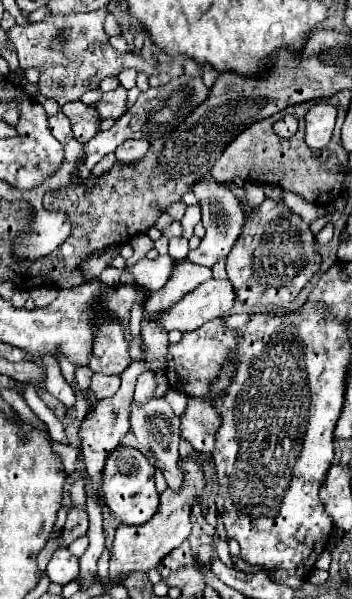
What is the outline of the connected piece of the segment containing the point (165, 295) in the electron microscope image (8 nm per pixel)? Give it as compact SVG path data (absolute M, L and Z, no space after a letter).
M178 261L174 267L174 275L170 277L170 281L156 291L150 301L144 303L144 317L154 315L166 307L170 307L172 303L176 303L184 293L192 291L204 281L212 278L210 268L193 264L188 261Z

